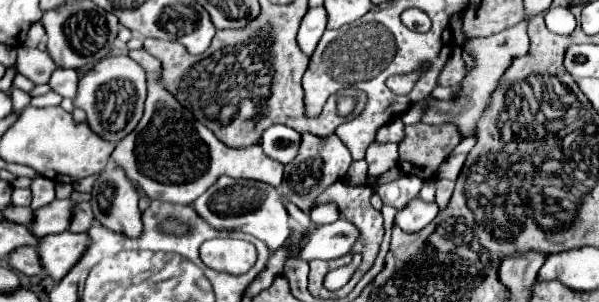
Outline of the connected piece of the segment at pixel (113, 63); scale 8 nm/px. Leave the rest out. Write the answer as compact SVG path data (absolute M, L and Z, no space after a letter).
M115 55L101 59L89 73L79 79L75 107L87 113L87 125L95 131L101 139L109 139L111 143L119 143L127 137L143 115L147 83L145 83L145 69L135 63L127 55Z

